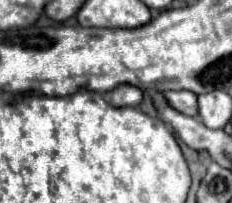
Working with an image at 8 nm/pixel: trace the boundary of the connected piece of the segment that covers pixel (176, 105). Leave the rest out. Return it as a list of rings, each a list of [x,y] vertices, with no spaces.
[[[178,90],[178,92],[166,92],[162,96],[168,102],[168,106],[172,106],[174,110],[178,110],[178,112],[182,112],[186,116],[198,116],[196,94],[186,92],[186,90]]]

